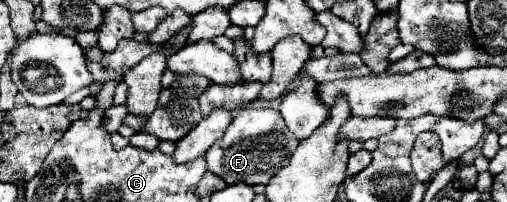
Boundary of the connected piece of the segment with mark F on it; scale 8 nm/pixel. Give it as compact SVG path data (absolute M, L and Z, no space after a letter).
M245 107L237 111L233 123L227 127L225 135L217 139L211 149L205 153L209 161L209 171L225 179L225 183L261 183L265 185L293 155L299 139L289 131L285 119L275 109L253 109Z

